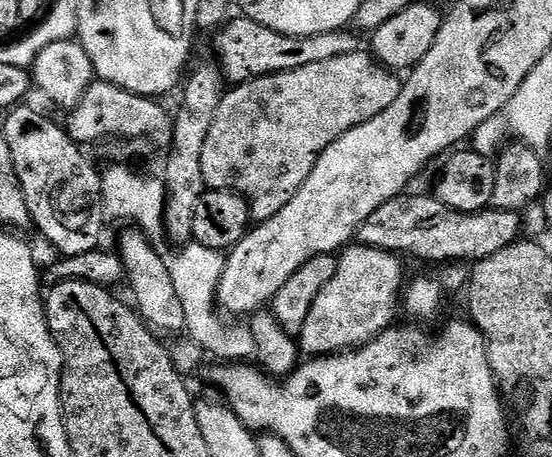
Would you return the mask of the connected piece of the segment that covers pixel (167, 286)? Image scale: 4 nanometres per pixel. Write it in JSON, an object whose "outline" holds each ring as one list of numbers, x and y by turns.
{"outline":[[127,226,119,236,117,254,123,263,126,287,131,287,130,299,133,307,143,319,143,323,156,333,180,332,185,329,185,309,181,306,181,298,177,298,177,289,173,287,173,278,169,278,166,259,155,248,150,236,140,228]]}

